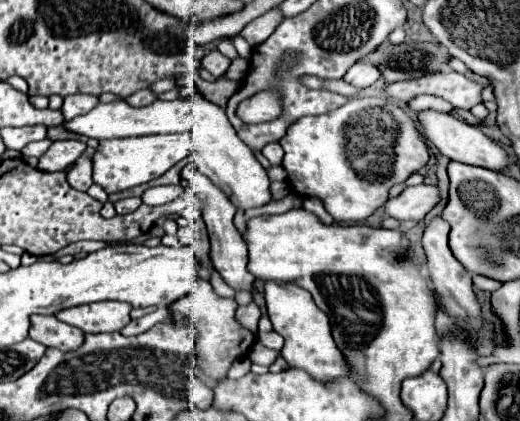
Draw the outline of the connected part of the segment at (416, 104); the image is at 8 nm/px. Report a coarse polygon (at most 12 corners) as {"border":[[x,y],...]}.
{"border":[[419,94],[407,102],[413,112],[433,108],[441,112],[455,110],[451,102],[431,96]]}

